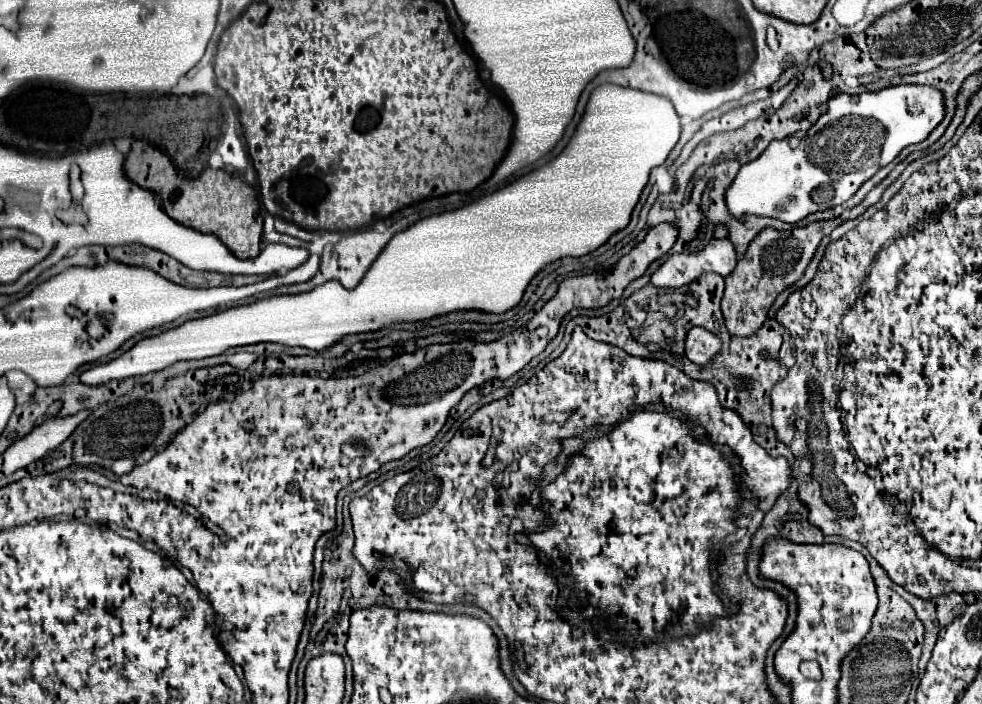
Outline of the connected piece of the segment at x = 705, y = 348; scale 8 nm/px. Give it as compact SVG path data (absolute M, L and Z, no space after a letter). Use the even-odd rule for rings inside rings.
M692 327L686 335L686 357L696 365L706 365L718 353L720 341L702 327Z

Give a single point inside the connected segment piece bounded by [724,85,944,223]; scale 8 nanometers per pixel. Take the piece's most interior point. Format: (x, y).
(858, 134)

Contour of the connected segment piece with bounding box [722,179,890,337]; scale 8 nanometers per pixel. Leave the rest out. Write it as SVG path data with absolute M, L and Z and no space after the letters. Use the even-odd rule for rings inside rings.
M884 179L864 197L864 201L860 205L844 211L840 217L836 217L832 221L816 221L816 223L810 223L806 227L796 227L792 231L764 229L762 233L758 233L758 237L754 237L754 241L748 245L744 257L738 261L736 269L726 277L726 291L722 297L722 313L724 313L728 333L734 337L754 335L762 327L762 323L766 321L766 313L772 307L776 295L782 293L786 287L794 285L802 277L804 269L808 267L810 255L806 255L806 247L810 247L812 255L814 255L814 247L820 245L822 237L830 235L832 229L836 229L842 221L856 219L870 205L878 203L886 185L890 185L890 183L886 183L886 179ZM800 251L802 251L802 255L800 255ZM800 259L806 259L806 263L802 263Z

